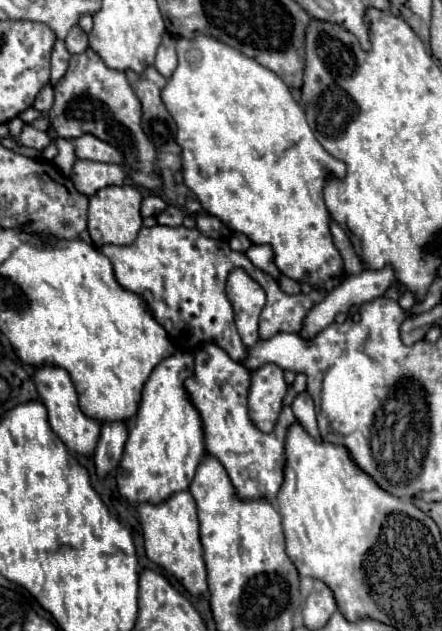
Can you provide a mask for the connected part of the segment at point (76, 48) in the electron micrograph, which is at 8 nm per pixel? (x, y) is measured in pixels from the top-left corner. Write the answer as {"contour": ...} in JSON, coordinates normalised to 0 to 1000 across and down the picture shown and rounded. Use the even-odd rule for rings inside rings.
{"contour":[[[165,41],[165,44],[156,48],[152,60],[147,60],[147,73],[152,73],[152,79],[156,79],[161,86],[183,86],[183,82],[201,73],[197,54],[192,54],[179,41]]]}

